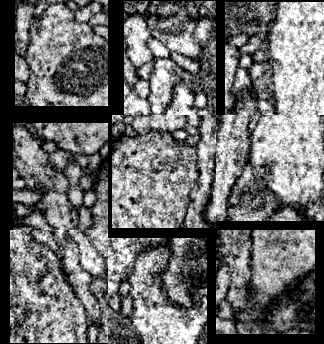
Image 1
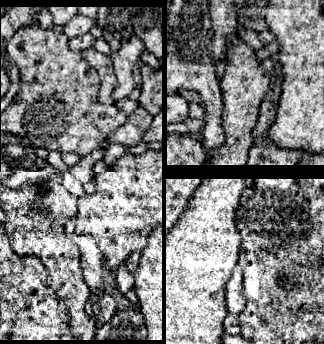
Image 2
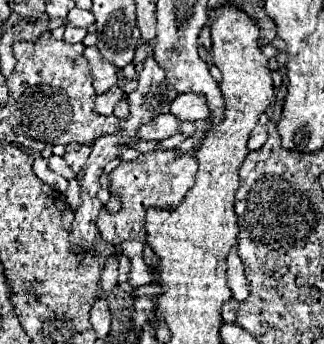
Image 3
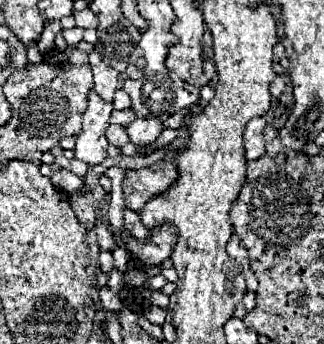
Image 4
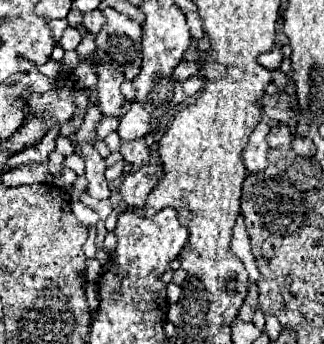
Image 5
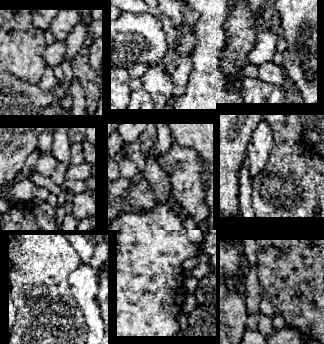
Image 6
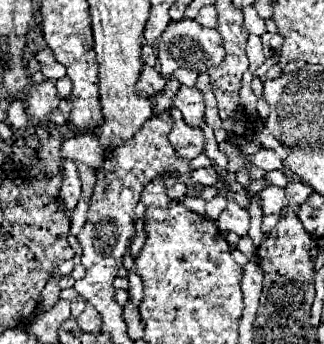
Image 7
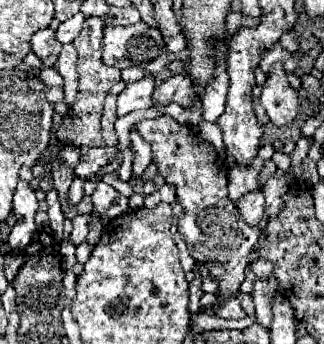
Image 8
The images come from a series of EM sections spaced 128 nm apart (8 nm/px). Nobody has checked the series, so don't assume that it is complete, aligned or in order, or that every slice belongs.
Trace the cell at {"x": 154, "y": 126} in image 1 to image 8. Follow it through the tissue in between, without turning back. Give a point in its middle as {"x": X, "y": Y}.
{"x": 138, "y": 95}

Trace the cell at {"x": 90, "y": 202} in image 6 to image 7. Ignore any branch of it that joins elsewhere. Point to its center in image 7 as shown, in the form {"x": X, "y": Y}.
{"x": 233, "y": 219}

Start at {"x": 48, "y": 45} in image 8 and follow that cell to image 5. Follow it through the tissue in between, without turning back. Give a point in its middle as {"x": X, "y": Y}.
{"x": 71, "y": 40}

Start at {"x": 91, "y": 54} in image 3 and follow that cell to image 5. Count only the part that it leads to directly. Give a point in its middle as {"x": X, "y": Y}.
{"x": 111, "y": 99}

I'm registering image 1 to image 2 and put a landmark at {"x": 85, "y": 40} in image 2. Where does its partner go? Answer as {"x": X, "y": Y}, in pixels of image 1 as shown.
{"x": 99, "y": 25}

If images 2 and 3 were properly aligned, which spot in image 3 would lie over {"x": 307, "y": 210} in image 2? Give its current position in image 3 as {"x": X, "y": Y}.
{"x": 304, "y": 204}

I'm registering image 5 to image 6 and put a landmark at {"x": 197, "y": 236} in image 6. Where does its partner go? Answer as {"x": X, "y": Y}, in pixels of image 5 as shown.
{"x": 188, "y": 245}

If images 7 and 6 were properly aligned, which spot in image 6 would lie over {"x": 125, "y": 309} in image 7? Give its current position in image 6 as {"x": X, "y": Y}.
{"x": 207, "y": 300}

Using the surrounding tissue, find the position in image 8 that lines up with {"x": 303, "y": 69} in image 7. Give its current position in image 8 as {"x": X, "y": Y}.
{"x": 20, "y": 69}

